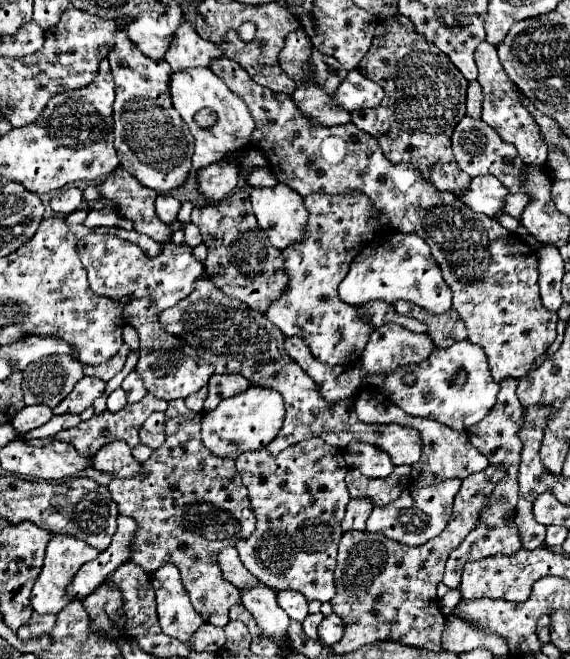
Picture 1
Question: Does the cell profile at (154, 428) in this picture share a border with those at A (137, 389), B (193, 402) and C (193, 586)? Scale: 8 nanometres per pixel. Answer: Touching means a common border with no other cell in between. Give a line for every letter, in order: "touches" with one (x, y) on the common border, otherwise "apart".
A: apart
B: apart
C: touches (164, 432)

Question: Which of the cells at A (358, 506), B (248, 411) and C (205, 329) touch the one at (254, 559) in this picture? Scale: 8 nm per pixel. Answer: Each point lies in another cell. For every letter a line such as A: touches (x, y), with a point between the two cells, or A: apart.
A: touches (343, 516)
B: touches (250, 450)
C: touches (303, 440)

